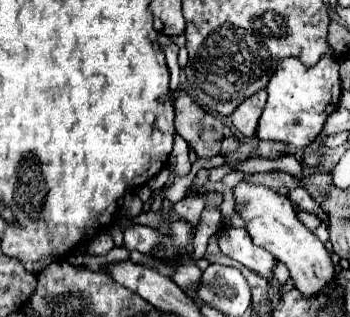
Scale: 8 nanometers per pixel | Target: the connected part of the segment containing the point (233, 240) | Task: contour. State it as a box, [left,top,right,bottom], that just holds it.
[218,229,276,279]

